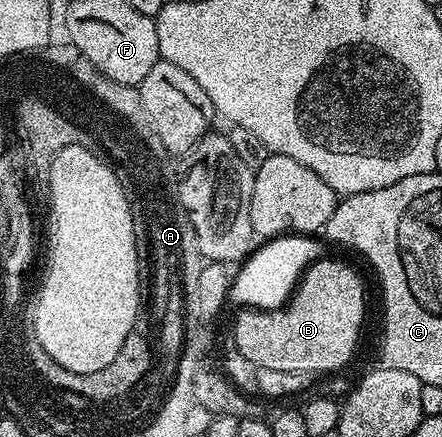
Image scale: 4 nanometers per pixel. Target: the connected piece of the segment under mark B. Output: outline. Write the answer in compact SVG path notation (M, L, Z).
M348 259L324 261L309 271L306 291L291 310L243 313L238 338L246 349L245 357L269 370L293 372L313 380L351 373L349 370L362 358L366 337L372 334L372 302L366 299L362 278Z

